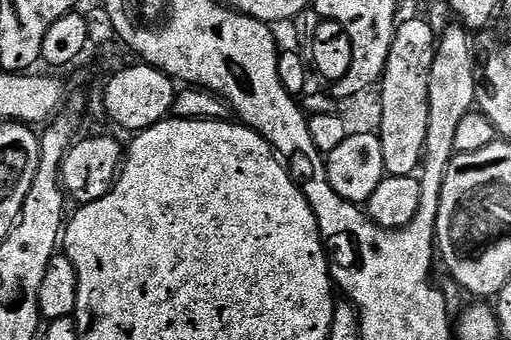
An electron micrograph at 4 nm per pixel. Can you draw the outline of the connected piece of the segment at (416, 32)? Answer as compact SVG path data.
M421 19L402 20L394 30L388 59L379 82L381 125L377 132L383 152L386 174L390 177L414 176L425 150L427 122L430 115L429 96L431 66L434 63L437 33Z

